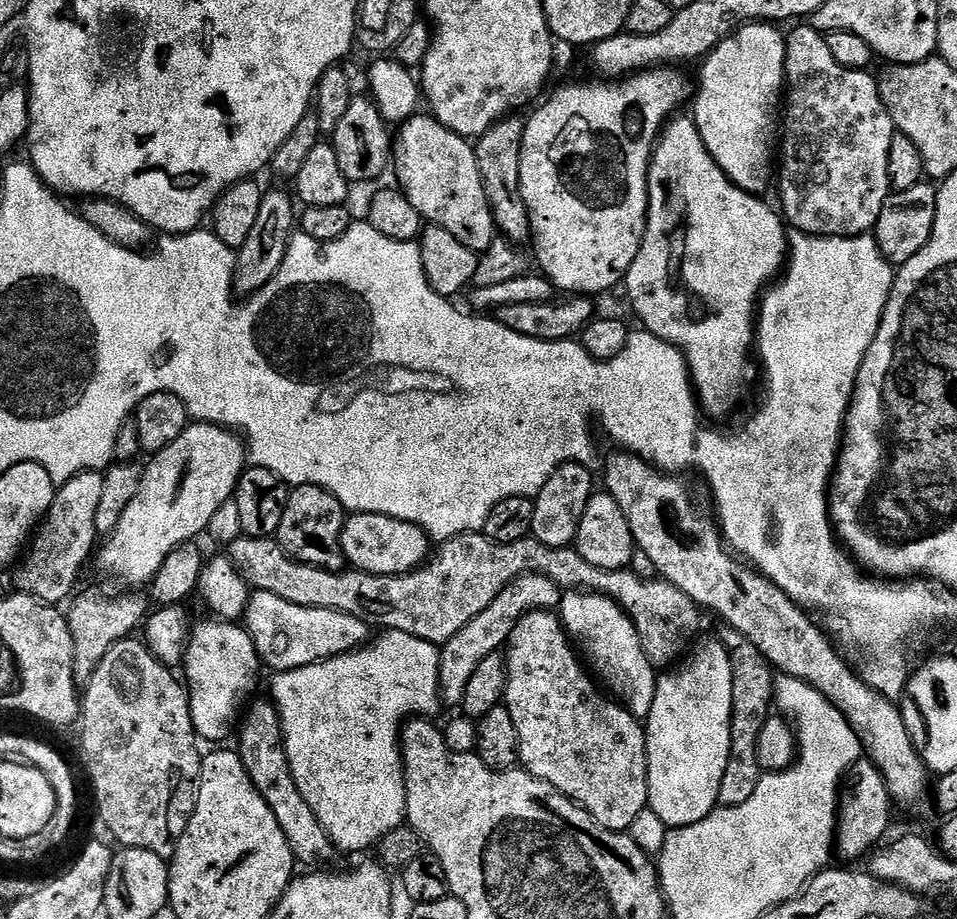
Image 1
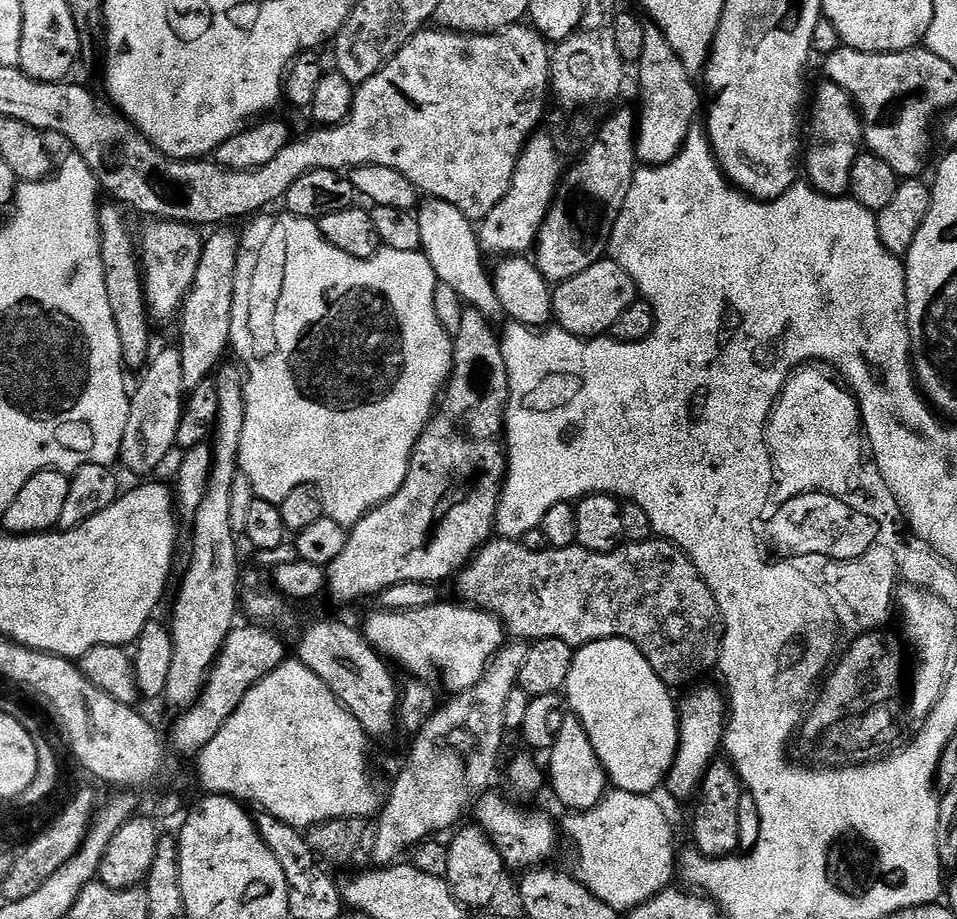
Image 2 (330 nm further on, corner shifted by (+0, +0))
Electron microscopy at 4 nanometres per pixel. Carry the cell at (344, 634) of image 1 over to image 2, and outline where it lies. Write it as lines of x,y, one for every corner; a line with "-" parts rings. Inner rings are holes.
441,602
431,604
418,610
406,610
405,612
385,612
375,610
362,623
364,639
368,645
376,649
385,660
393,665
401,664
412,678
428,678
428,675
437,668
440,671
440,680
449,689
449,693
455,694
462,690
470,690
482,678
482,674
488,669
492,657
499,648
506,643
506,633
500,617
492,612
485,612
482,608
474,608
471,604
455,602
447,604

